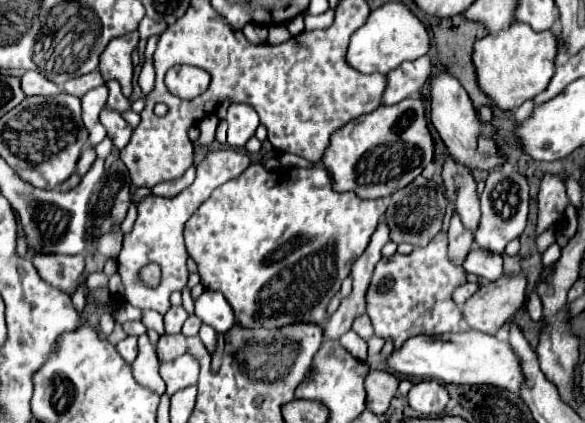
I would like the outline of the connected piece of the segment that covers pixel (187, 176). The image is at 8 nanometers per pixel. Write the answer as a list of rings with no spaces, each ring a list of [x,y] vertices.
[[[190,167],[190,169],[184,173],[184,177],[176,179],[176,181],[164,181],[164,183],[158,183],[158,185],[152,187],[152,193],[162,197],[174,197],[178,195],[178,191],[186,189],[188,185],[192,185],[194,175],[196,175],[196,169]]]

